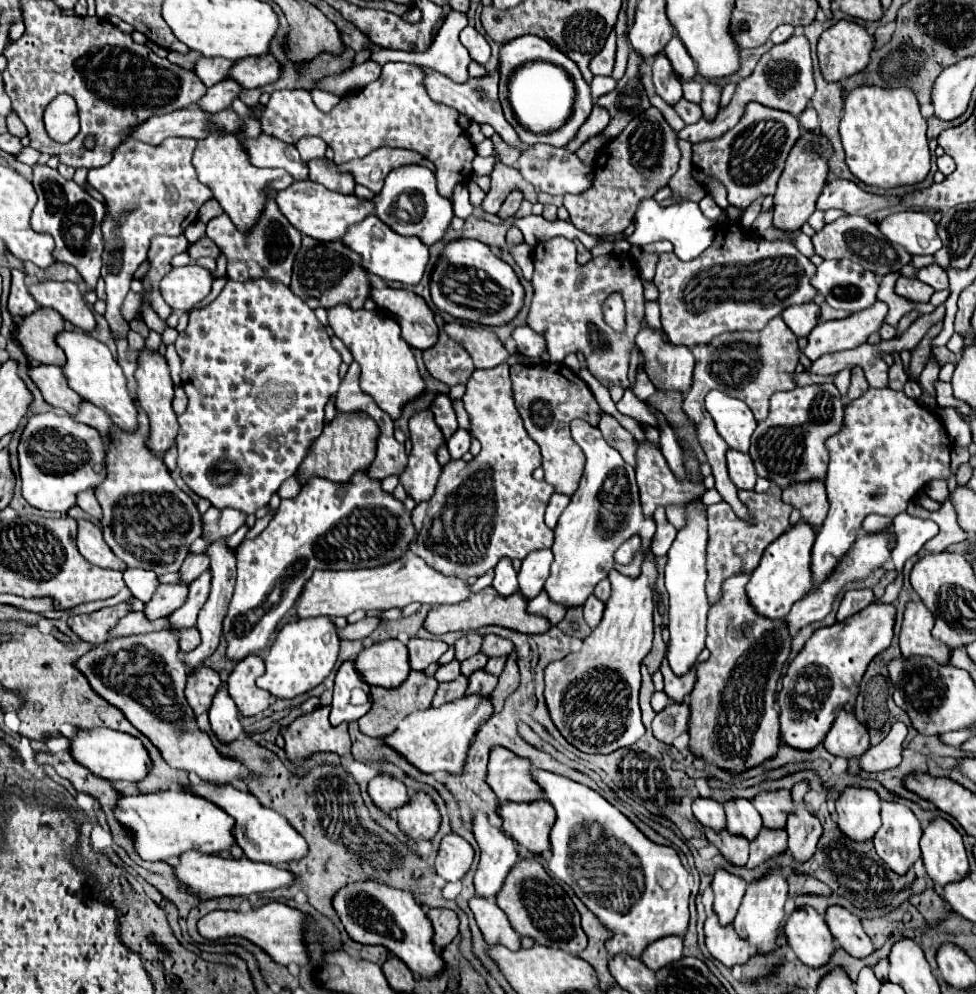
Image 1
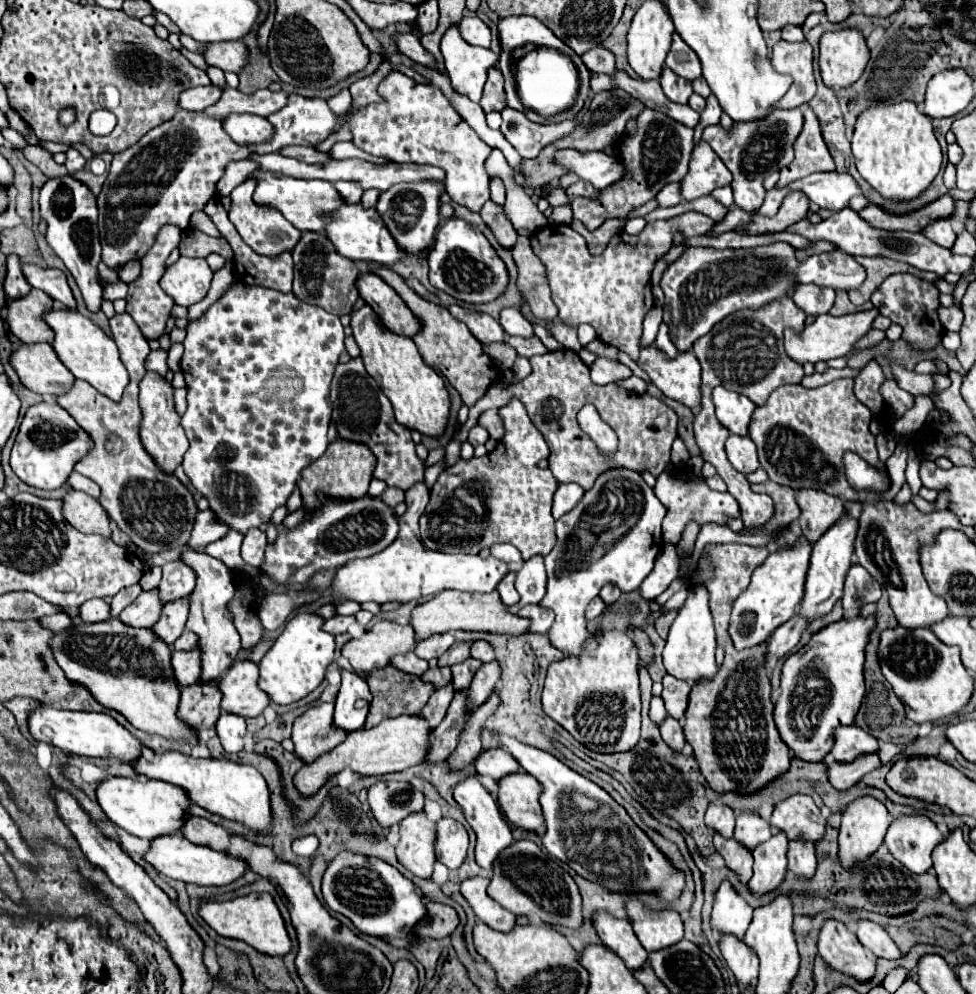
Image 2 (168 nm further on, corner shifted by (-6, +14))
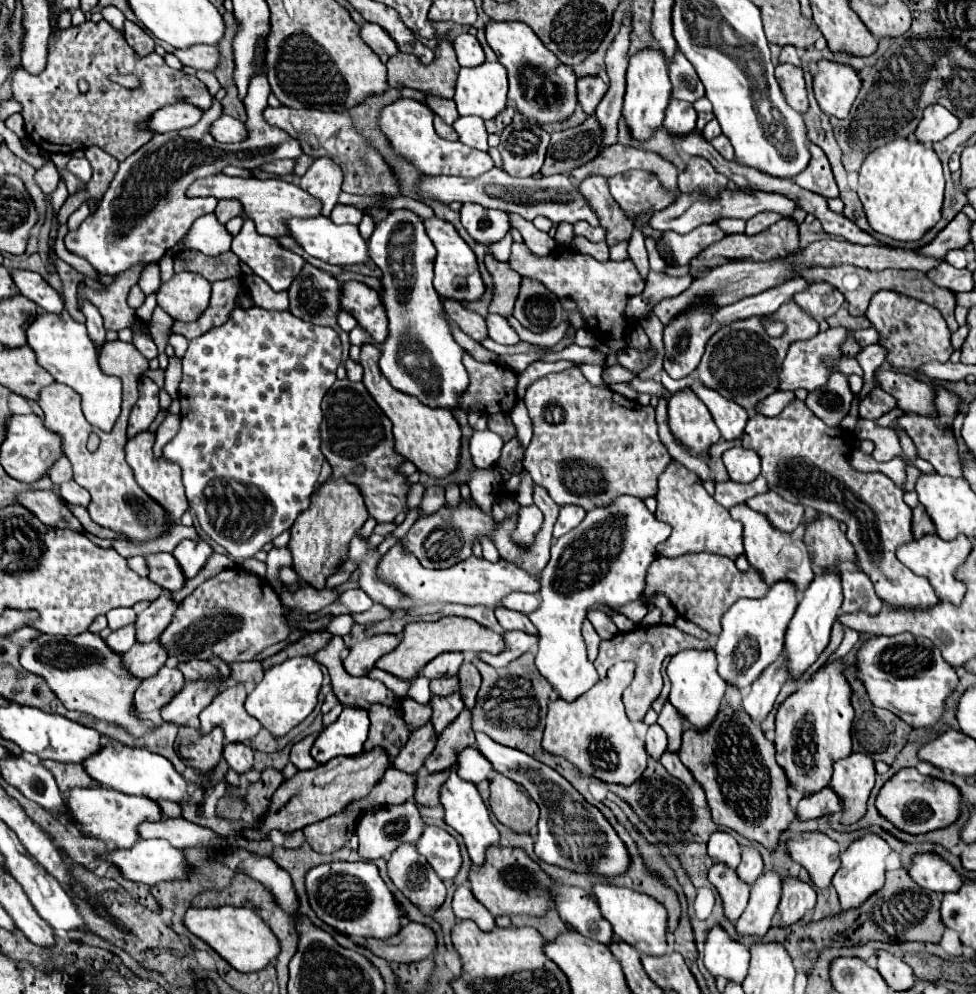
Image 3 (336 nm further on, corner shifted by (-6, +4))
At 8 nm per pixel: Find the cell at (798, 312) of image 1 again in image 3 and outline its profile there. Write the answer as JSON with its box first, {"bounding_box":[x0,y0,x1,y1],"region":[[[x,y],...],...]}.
{"bounding_box":[795,283,845,319],"region":[[[809,283],[805,291],[799,291],[795,295],[795,303],[809,315],[815,315],[815,319],[827,319],[829,315],[837,313],[843,301],[845,299],[841,291],[829,283]]]}

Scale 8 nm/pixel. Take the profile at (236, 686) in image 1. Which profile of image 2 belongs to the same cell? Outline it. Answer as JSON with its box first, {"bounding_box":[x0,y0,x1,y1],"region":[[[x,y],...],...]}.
{"bounding_box":[219,659,271,717],"region":[[[243,659],[235,661],[235,665],[229,667],[227,675],[219,681],[223,701],[221,709],[225,713],[235,713],[241,717],[257,717],[263,713],[263,709],[271,703],[261,689],[257,689],[257,677],[259,677],[259,665]]]}

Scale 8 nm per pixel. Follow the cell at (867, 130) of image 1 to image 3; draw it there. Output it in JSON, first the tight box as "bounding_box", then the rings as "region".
{"bounding_box":[859,139,945,241],"region":[[[895,139],[863,161],[859,171],[859,199],[867,221],[875,233],[887,235],[895,241],[919,241],[941,219],[945,179],[941,161],[935,151],[917,141]]]}

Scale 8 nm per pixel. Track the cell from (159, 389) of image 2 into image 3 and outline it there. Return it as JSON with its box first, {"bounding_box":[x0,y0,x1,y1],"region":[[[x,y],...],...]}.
{"bounding_box":[125,431,189,525],"region":[[[149,431],[139,433],[137,437],[129,439],[129,443],[125,447],[127,463],[133,469],[137,485],[167,511],[167,523],[175,525],[183,517],[183,513],[189,509],[189,503],[187,503],[187,497],[185,497],[185,489],[183,489],[183,483],[181,483],[181,469],[175,463],[169,463],[165,459],[155,461],[153,449],[151,449],[153,443],[155,443],[155,439],[153,439],[153,433],[149,433]]]}

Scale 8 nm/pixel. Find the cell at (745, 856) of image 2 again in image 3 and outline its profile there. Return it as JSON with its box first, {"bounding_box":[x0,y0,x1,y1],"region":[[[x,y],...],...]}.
{"bounding_box":[707,863,749,921],"region":[[[715,863],[707,873],[709,883],[717,889],[723,901],[723,913],[729,921],[737,921],[747,907],[749,885],[745,885],[737,873],[721,863]]]}

